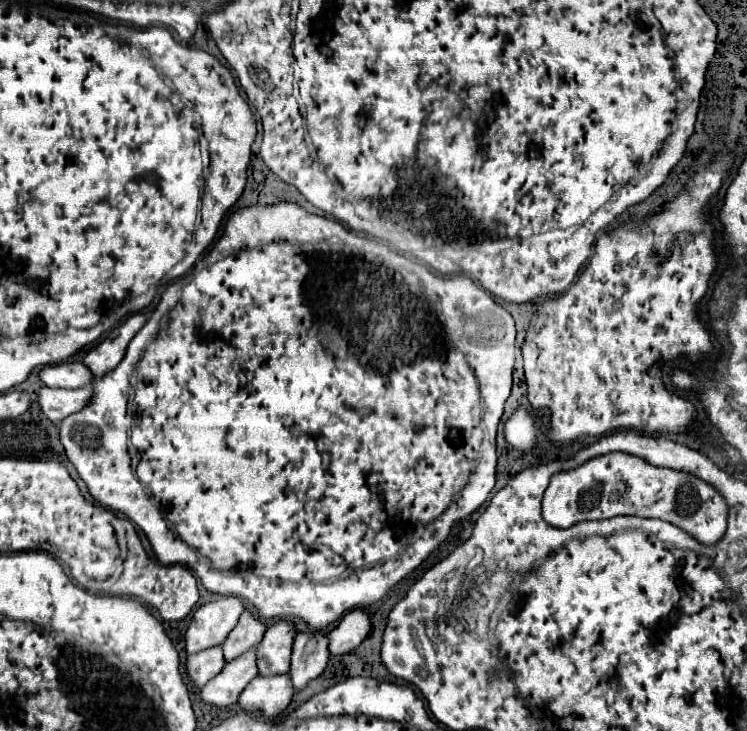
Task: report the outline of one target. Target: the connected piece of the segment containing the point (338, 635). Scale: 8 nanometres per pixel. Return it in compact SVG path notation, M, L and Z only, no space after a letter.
M362 610L348 612L340 624L328 632L328 650L332 656L354 650L370 632L370 618Z

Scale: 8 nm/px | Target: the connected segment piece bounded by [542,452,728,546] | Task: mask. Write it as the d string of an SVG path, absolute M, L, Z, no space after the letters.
M612 452L586 464L552 476L542 500L542 518L554 528L570 528L584 520L606 520L614 516L640 516L666 520L688 532L704 546L714 546L726 532L728 506L712 486L690 474L654 468L636 456Z

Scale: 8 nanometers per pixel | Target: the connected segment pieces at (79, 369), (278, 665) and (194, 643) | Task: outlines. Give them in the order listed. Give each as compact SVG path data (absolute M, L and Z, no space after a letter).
M72 360L54 366L44 366L40 370L40 380L48 388L80 388L92 382L92 372L80 360Z
M276 622L268 626L262 642L256 646L258 676L276 676L288 672L288 654L296 630L290 622Z
M234 596L200 606L192 616L192 622L184 636L186 654L196 654L200 650L220 646L236 626L242 612L244 606Z

